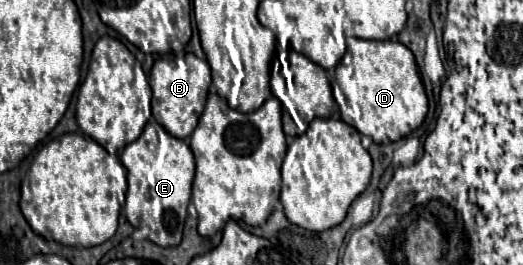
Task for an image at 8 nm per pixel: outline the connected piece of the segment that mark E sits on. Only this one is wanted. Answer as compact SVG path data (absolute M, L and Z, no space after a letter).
M149 121L141 137L125 147L120 160L127 169L129 185L125 203L127 221L133 227L147 227L149 239L161 247L179 245L195 175L195 159L189 145L183 139L171 137L161 125Z

